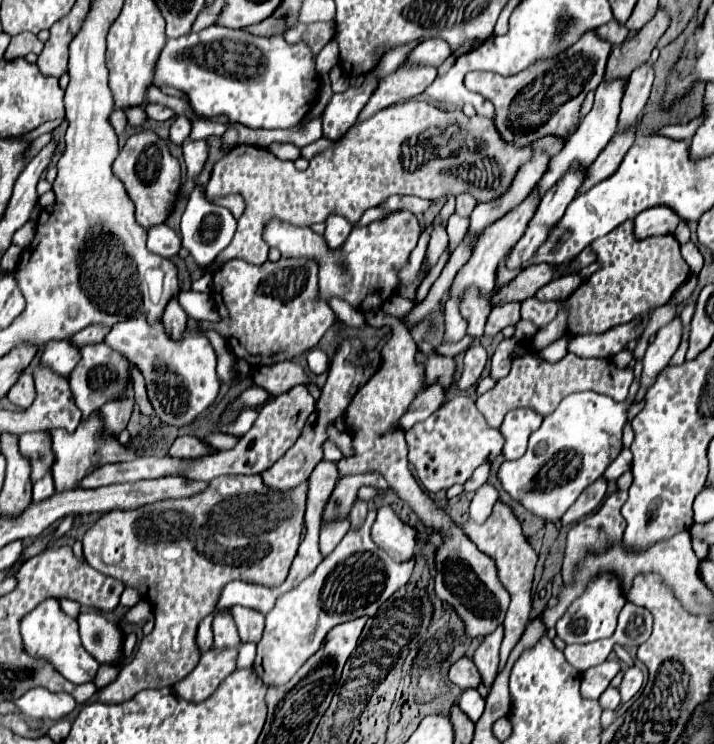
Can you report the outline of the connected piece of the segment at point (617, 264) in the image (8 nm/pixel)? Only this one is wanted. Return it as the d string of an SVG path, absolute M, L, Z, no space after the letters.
M625 221L609 235L595 239L591 247L597 253L601 269L565 301L569 309L567 333L571 335L603 333L611 327L629 323L639 315L665 305L675 289L691 275L689 265L681 257L679 241L673 235L637 241L633 237L633 221Z

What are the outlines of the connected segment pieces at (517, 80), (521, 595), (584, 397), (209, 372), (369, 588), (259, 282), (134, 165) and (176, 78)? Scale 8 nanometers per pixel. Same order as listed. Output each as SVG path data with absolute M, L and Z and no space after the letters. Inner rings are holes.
M589 31L583 33L575 45L571 45L557 57L535 61L535 65L529 65L529 69L523 69L521 73L511 77L501 77L495 73L495 83L473 85L473 91L481 93L493 103L493 123L501 133L501 139L517 147L529 147L531 141L537 141L537 137L547 137L549 133L567 133L581 121L581 103L585 95L589 91L595 91L603 81L609 53L609 41L599 39L595 31Z
M501 501L495 503L493 513L489 515L489 521L477 525L475 521L465 521L459 525L461 531L465 533L465 537L469 537L469 541L473 541L477 545L479 551L483 551L485 555L489 555L499 571L499 581L503 583L503 587L509 591L511 595L511 605L507 611L507 617L503 621L503 629L505 629L505 637L503 637L503 645L501 645L501 667L505 667L505 661L511 653L511 649L517 645L517 641L521 639L525 625L529 621L529 611L531 611L531 583L533 583L533 569L537 563L537 553L533 551L533 547L529 545L529 541L523 537L521 531L521 523L517 521L515 513Z
M636 362L634 380L623 403L595 391L567 395L559 407L543 419L543 425L531 433L527 453L517 461L505 461L501 465L499 481L503 489L531 513L551 523L561 519L581 491L599 479L623 449L621 437L627 423L627 407L633 404L640 388L641 372L642 362Z
M145 317L121 321L111 327L105 343L125 357L143 373L149 401L155 415L165 425L189 425L201 411L205 411L219 393L219 377L215 373L215 351L205 335L185 329L181 339L173 339L163 331L163 323L149 325Z
M369 509L363 525L357 529L351 527L323 563L307 579L303 579L299 587L277 597L275 607L265 615L265 631L263 639L257 643L257 657L253 665L265 685L287 683L297 669L313 653L317 653L329 629L357 617L373 617L377 609L409 581L415 561L395 563L371 541L369 531L375 515L377 511Z
M301 257L279 259L277 263L267 261L259 267L241 259L233 259L213 275L211 297L219 309L221 321L217 325L201 323L199 327L217 329L217 333L221 333L221 337L227 341L233 355L237 359L247 359L247 363L255 369L259 369L261 365L273 365L279 361L293 359L307 351L307 347L313 349L335 321L335 313L331 311L331 307L325 301L317 301L317 271L317 261Z
M147 129L131 135L125 147L121 149L121 155L115 159L113 171L123 181L127 195L135 203L137 223L143 229L151 229L167 221L167 217L175 209L177 191L181 187L181 171L177 159L171 155L167 143L161 137L157 137L153 131Z
M223 25L167 41L155 67L155 81L183 91L197 117L213 119L225 115L231 123L241 123L249 129L289 129L297 125L311 111L321 89L315 57L307 43L289 45L281 35L253 37L247 31L227 29Z

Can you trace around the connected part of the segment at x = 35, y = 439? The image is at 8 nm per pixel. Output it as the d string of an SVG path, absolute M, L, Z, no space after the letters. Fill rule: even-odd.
M23 433L19 437L19 449L23 455L31 457L33 473L31 479L41 479L47 471L53 467L53 451L51 451L51 439L47 433Z

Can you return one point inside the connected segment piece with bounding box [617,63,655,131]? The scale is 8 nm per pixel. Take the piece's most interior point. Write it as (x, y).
(641, 79)

